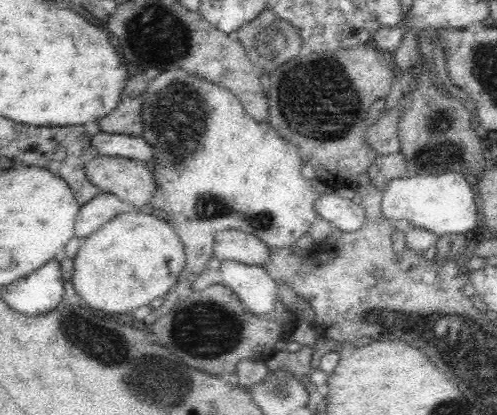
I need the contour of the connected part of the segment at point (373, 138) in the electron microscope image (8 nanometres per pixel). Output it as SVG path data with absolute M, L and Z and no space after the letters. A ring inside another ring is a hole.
M397 106L389 113L382 113L374 125L366 131L368 145L377 155L386 156L400 151L400 143L397 139L397 113L399 113Z

